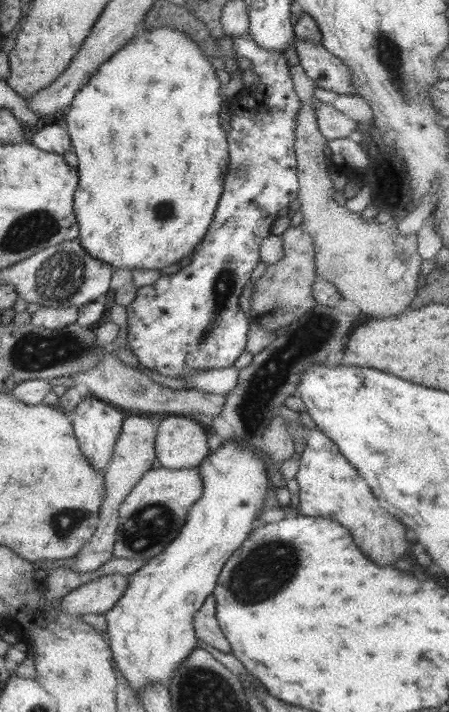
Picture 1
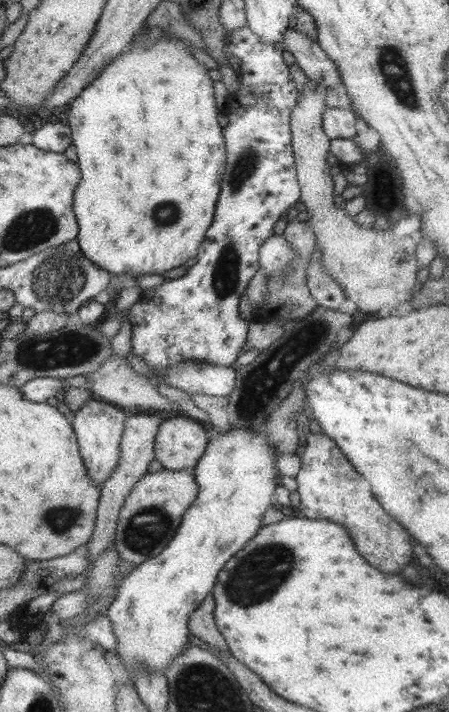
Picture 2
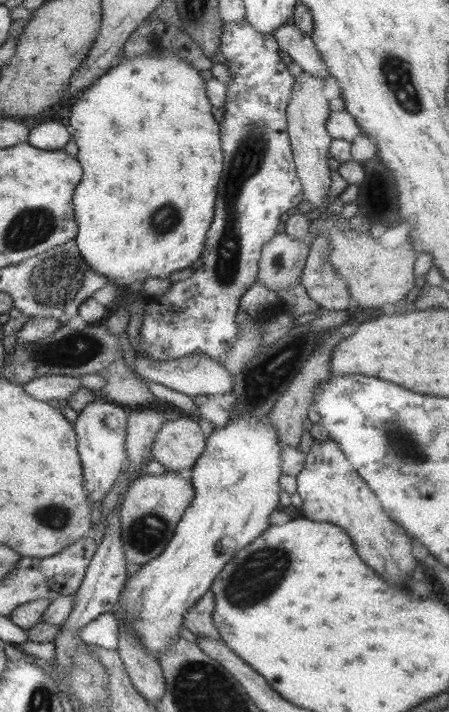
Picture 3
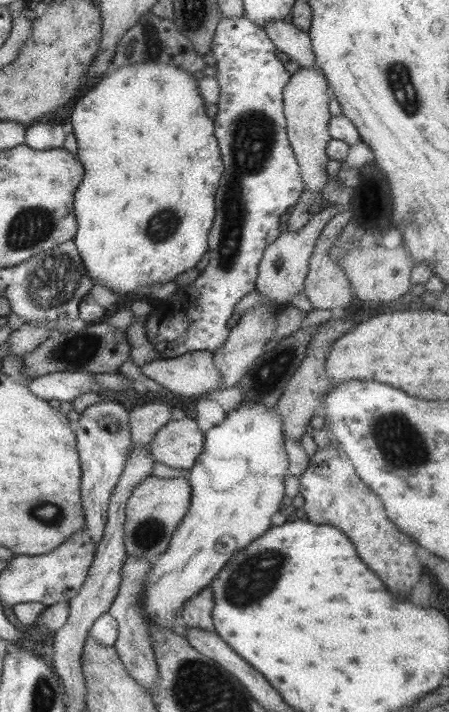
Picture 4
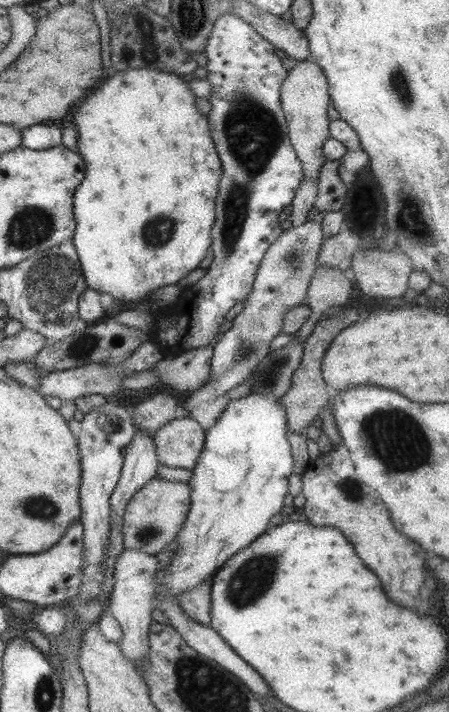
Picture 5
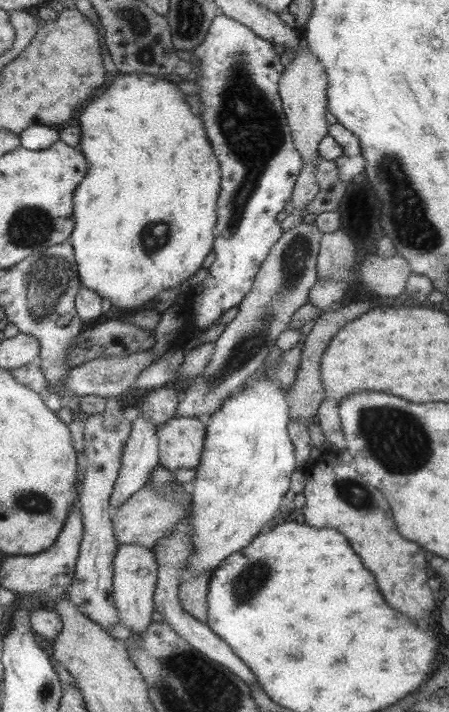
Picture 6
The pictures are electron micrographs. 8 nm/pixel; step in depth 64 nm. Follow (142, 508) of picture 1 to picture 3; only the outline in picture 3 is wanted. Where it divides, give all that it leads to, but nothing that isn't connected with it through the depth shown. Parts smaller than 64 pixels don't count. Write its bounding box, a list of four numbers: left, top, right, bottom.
[120,472,194,565]

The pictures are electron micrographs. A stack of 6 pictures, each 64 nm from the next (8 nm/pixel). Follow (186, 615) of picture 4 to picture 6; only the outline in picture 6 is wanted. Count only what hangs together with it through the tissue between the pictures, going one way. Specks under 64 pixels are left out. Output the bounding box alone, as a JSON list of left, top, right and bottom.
[179,571,210,623]

